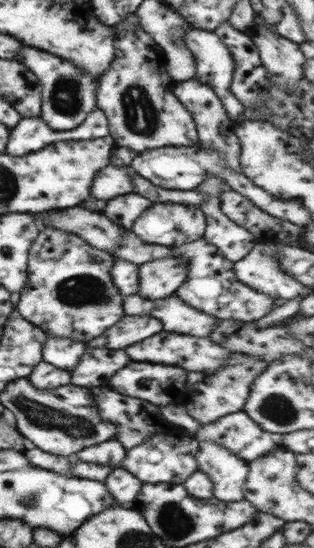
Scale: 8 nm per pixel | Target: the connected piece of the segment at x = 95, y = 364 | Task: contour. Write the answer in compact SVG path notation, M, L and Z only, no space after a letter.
M87 346L79 365L71 374L71 384L81 387L104 386L119 369L129 365L131 359L123 349L99 349Z

